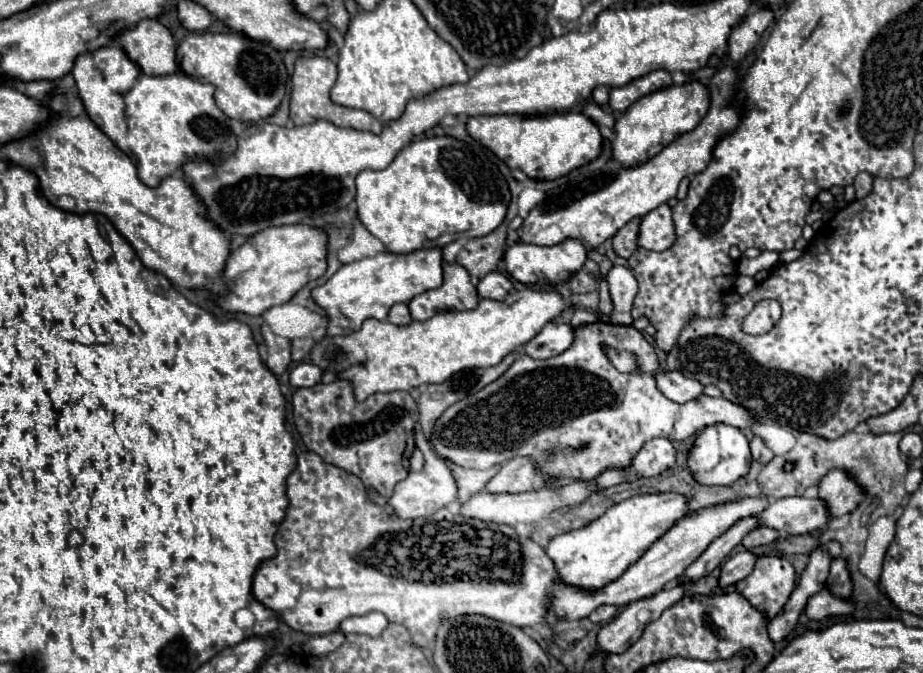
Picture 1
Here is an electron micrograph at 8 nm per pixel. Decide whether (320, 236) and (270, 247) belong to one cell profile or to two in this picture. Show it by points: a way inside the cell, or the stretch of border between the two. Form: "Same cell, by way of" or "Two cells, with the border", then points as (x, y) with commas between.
Same cell, by way of (298, 251)

